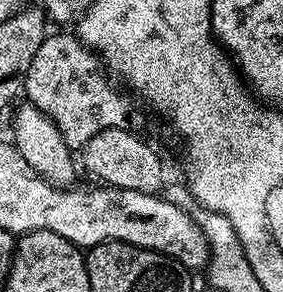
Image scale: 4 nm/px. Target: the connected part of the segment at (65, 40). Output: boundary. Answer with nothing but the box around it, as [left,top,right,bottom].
[22,33,133,152]

